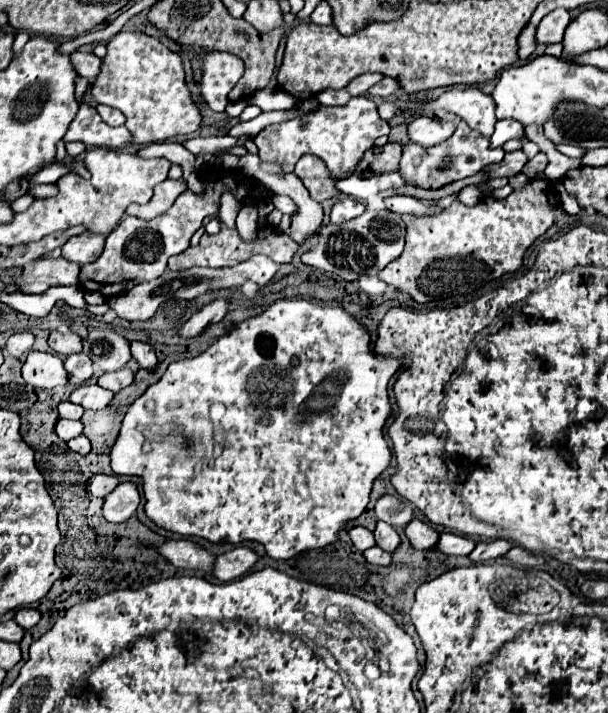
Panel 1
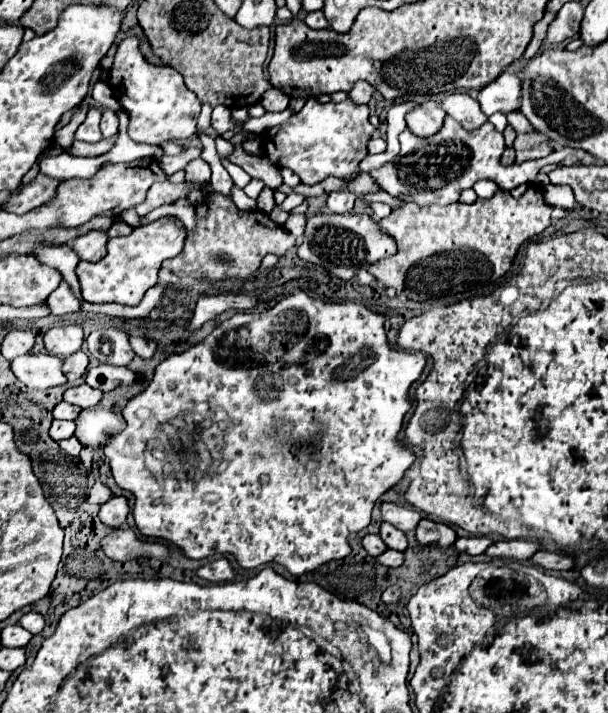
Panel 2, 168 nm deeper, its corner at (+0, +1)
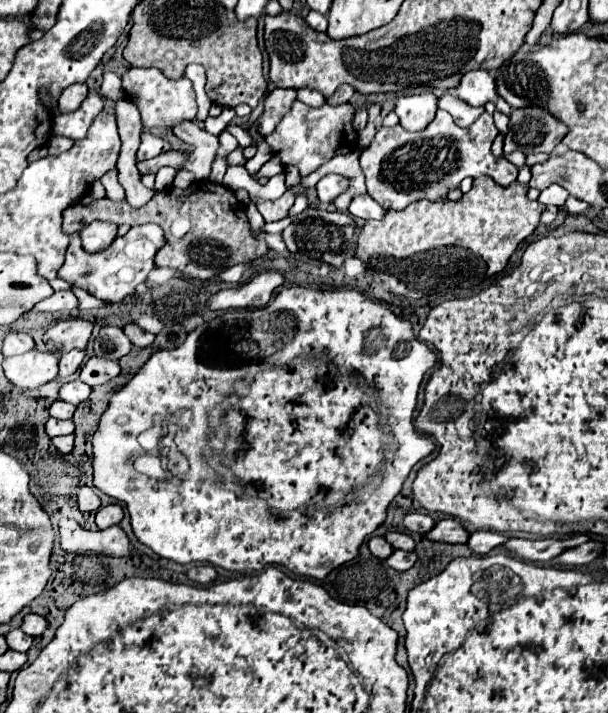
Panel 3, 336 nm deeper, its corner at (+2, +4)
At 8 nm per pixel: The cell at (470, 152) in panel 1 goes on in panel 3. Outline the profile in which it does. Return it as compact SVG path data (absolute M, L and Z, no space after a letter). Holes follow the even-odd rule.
M438 111L434 121L418 133L406 131L402 125L390 129L378 129L370 145L360 153L360 167L366 175L368 195L376 199L384 209L406 209L410 203L420 199L442 201L446 193L456 189L466 177L488 175L498 185L510 185L518 169L500 157L494 157L490 145L498 129L490 113L482 113L468 129L458 127L450 113Z

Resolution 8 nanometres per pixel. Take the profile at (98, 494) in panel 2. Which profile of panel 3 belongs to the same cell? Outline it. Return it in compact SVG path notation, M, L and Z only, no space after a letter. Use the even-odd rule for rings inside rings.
M82 487L76 495L76 503L78 503L78 509L82 513L86 511L96 511L100 507L100 499L96 495L96 491L92 487Z

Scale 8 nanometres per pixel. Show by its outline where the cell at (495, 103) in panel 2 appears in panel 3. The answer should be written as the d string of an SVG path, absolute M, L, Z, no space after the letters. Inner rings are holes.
M470 71L460 77L458 87L454 89L456 97L468 105L486 105L486 101L496 101L498 93L494 89L494 77L488 71Z

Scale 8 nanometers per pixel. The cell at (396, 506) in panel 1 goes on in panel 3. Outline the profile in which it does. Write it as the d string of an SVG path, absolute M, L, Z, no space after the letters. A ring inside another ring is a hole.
M414 511L414 513L408 513L408 515L404 517L404 527L406 527L410 533L426 535L430 529L434 529L434 525L436 525L436 521L434 521L430 515L426 515L426 513Z

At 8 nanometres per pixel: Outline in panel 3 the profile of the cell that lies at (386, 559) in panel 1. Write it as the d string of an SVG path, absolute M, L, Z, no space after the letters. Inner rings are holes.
M394 551L386 563L396 569L396 571L408 571L414 563L416 563L416 553L408 553L408 551Z

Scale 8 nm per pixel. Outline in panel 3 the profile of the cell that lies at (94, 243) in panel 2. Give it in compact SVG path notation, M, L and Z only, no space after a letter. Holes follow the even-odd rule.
M100 221L90 223L88 227L84 227L80 231L82 247L90 253L106 249L116 239L116 229L118 229L118 225L114 225L114 223L100 223Z

